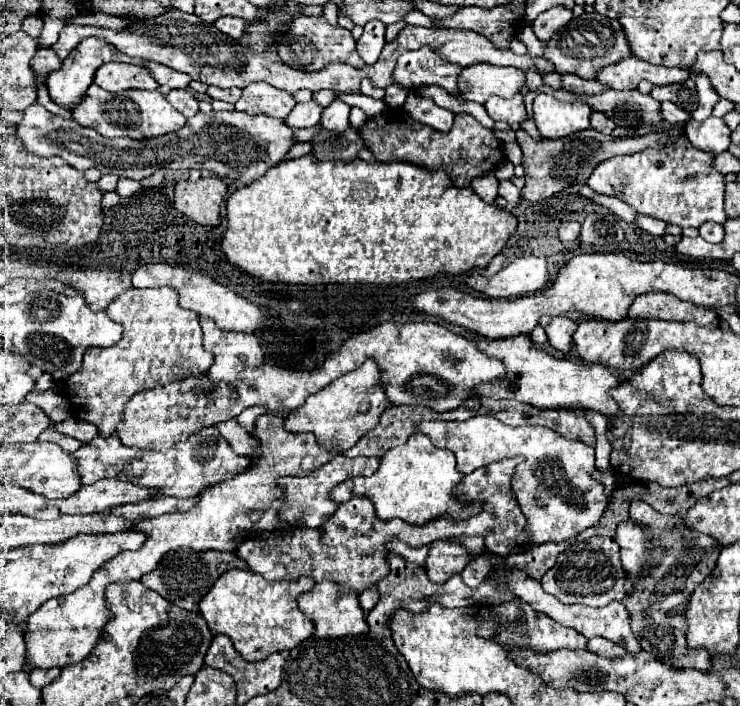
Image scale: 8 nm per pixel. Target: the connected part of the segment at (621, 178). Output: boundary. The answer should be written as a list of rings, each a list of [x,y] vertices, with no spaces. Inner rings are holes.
[[[670,133],[676,135],[674,145],[656,145],[634,155],[620,155],[602,161],[588,177],[590,189],[622,199],[642,215],[650,215],[680,227],[700,227],[706,221],[724,223],[724,175],[712,171],[710,161],[714,155],[692,147],[684,133]]]

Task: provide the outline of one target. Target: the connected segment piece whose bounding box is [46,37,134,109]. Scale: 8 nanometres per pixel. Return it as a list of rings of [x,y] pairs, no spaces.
[[[96,37],[84,39],[84,41],[72,51],[72,55],[68,55],[68,59],[62,61],[62,67],[60,67],[56,73],[50,73],[50,75],[48,75],[46,87],[48,87],[50,99],[52,99],[54,103],[58,103],[60,107],[64,107],[64,109],[72,109],[76,103],[80,103],[80,99],[84,97],[84,91],[92,85],[92,79],[94,79],[94,73],[98,71],[98,67],[104,65],[104,63],[108,63],[108,61],[132,63],[134,59],[130,59],[130,57],[124,55],[124,53],[120,53],[116,47],[104,43],[102,39],[96,39]]]

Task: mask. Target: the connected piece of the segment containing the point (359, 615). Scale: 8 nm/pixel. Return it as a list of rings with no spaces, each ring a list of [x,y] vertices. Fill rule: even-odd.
[[[316,583],[312,591],[302,593],[298,597],[300,611],[312,619],[316,627],[316,637],[320,639],[336,639],[344,635],[364,635],[368,631],[366,615],[360,609],[358,595],[354,591],[346,591],[336,583]]]

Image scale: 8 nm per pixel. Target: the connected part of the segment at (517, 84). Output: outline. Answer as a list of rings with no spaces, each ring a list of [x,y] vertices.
[[[478,63],[466,67],[460,73],[460,95],[466,101],[486,103],[488,97],[498,95],[510,99],[512,95],[520,93],[526,85],[526,73],[514,67],[496,67],[490,63]]]

